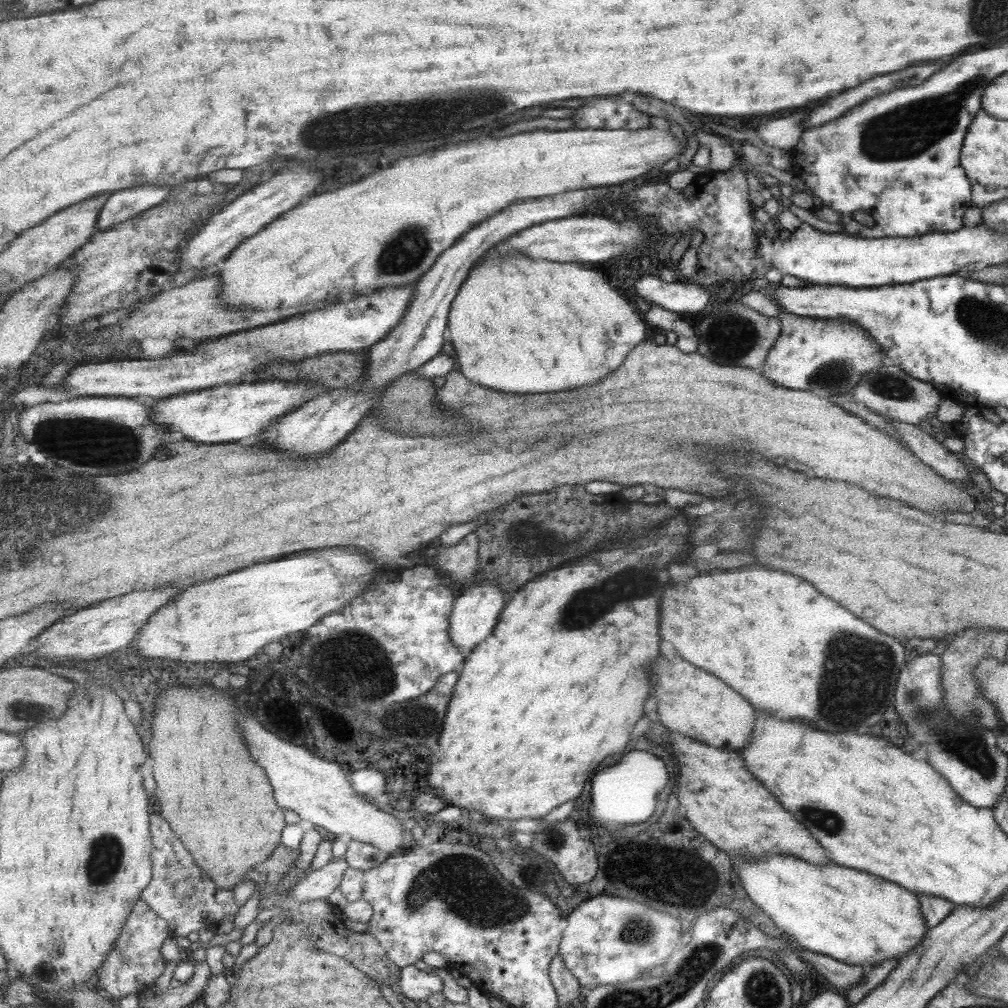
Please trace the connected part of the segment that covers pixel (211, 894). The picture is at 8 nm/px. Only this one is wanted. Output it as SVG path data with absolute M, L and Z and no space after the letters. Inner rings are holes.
M153 808L151 819L152 837L154 840L154 850L152 859L154 860L154 879L142 892L142 899L151 905L165 920L169 921L170 928L174 936L184 936L191 932L199 932L203 928L215 928L226 916L235 915L239 912L239 905L235 902L235 896L231 890L220 889L211 879L203 879L200 874L202 868L196 863L194 856L189 854L179 840L179 836L173 832L170 822L159 813L159 808Z

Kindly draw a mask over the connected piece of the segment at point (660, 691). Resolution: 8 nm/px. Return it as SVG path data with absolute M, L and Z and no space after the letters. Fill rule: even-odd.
M659 658L653 664L652 680L655 680L653 694L660 700L663 726L715 748L729 748L739 752L753 742L757 720L754 705L723 680L719 680L714 673L701 670L683 658L675 660L673 664L665 658Z

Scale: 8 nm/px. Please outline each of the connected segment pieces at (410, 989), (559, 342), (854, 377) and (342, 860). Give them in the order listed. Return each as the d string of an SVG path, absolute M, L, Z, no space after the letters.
M413 965L401 968L401 980L398 986L406 998L418 1002L442 992L444 982L437 974L424 972Z
M489 251L490 256L483 264L475 265L469 278L463 283L459 294L452 304L448 329L450 330L453 346L456 350L457 364L460 370L466 375L470 383L477 383L487 388L503 390L503 392L513 392L519 394L545 394L553 392L563 392L563 390L575 390L575 388L585 388L605 380L612 372L615 372L627 360L630 352L645 340L649 340L649 324L645 318L641 318L635 310L627 294L615 290L603 274L585 270L579 263L555 263L549 260L532 260L529 256L524 256L521 252L514 252L510 256L500 256L498 252Z
M780 307L779 336L767 351L763 376L783 388L818 393L825 399L851 390L863 375L884 363L884 353L860 324L797 316Z
M342 856L332 859L321 869L311 870L301 882L291 889L292 899L308 901L329 898L337 888L340 888L349 867L347 858Z

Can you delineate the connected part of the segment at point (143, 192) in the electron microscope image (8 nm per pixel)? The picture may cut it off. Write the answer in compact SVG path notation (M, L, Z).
M143 186L133 190L114 192L98 216L98 230L106 232L115 225L127 222L142 212L163 203L171 186Z

